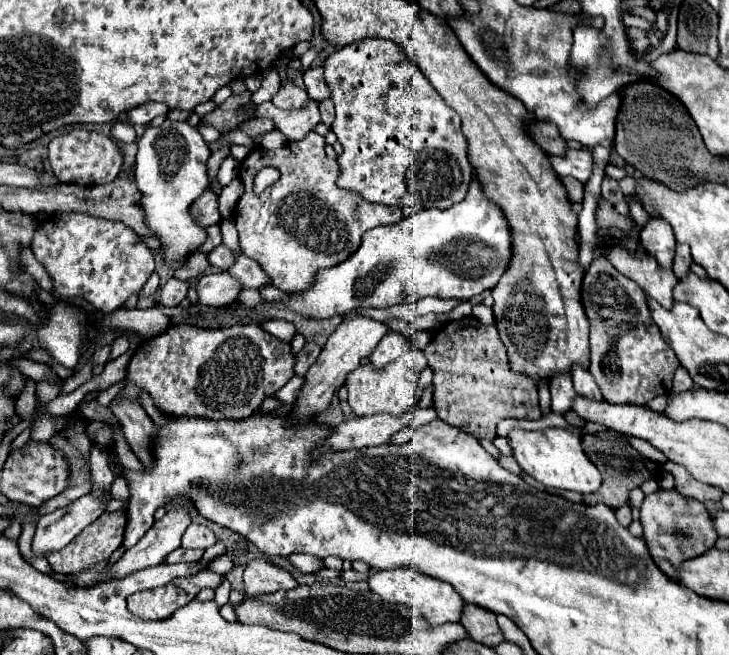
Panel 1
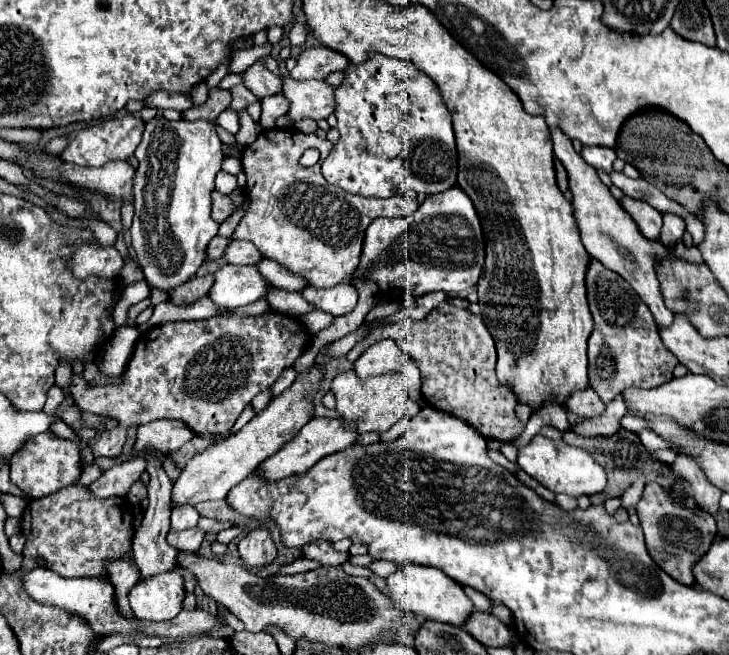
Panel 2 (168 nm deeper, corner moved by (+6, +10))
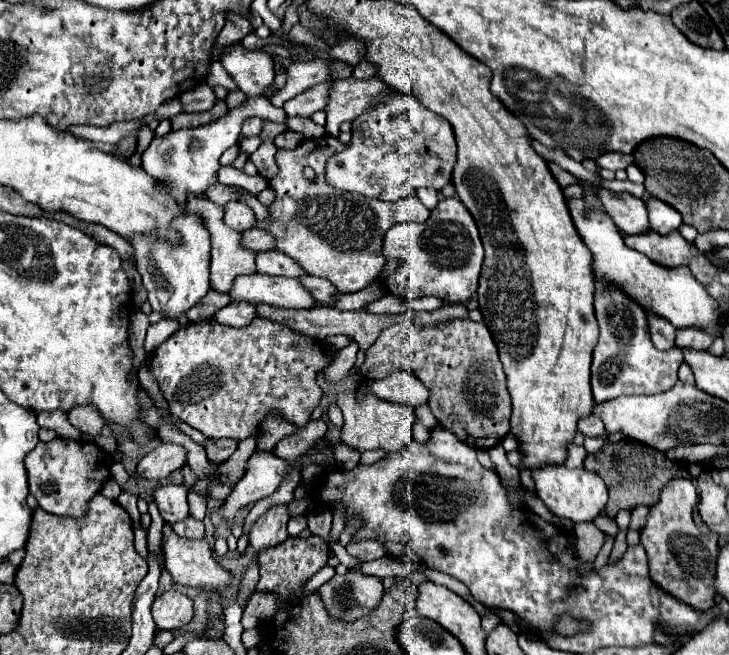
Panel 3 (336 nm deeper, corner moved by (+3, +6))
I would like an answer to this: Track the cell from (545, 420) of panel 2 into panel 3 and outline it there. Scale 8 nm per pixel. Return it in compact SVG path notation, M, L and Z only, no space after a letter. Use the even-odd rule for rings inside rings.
M570 442L570 444L568 444L566 466L568 466L568 468L578 468L578 466L582 466L582 462L584 462L584 456L586 456L586 450L584 450L584 446L578 446L578 444Z

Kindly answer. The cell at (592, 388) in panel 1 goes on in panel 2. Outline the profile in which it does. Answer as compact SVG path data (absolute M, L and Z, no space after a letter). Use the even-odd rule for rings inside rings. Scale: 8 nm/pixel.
M587 388L583 392L575 392L573 398L567 402L567 410L581 418L595 418L605 412L605 404L599 400L599 396Z

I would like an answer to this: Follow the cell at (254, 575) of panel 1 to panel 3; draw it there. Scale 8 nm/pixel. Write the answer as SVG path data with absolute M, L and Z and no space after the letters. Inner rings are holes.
M286 506L270 508L266 514L262 514L254 522L254 526L250 530L250 546L256 552L262 552L266 548L282 544L288 538L288 532L286 532L288 520L290 520L290 516L288 516Z

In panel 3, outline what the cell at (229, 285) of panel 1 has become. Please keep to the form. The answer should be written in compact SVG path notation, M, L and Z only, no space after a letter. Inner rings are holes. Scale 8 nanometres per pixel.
M268 274L236 276L230 300L248 304L272 304L280 308L312 308L316 304L316 300L298 280Z

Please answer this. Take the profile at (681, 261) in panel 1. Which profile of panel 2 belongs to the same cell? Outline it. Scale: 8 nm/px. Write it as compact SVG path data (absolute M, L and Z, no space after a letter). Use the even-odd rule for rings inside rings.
M665 212L663 214L663 228L661 228L661 234L659 234L659 242L669 246L669 244L675 244L677 240L681 240L685 232L685 220L677 214L671 214L671 212Z

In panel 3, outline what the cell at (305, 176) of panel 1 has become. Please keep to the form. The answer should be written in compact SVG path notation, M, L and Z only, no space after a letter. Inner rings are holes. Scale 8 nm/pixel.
M328 134L318 138L318 140L316 138L304 140L294 150L280 148L276 152L276 158L274 158L278 172L268 182L268 186L276 192L276 200L268 208L268 218L256 220L254 226L272 234L274 240L276 240L276 250L280 250L286 256L290 256L292 260L296 260L308 274L330 280L332 284L336 284L336 288L340 288L340 292L358 292L358 290L366 288L370 282L374 282L376 276L382 272L382 266L384 266L382 240L384 240L384 234L398 222L424 222L430 216L430 210L420 202L420 198L416 194L408 194L406 198L402 198L398 202L382 202L382 200L376 200L376 198L364 198L360 194L342 192L342 190L336 190L330 184L326 184L326 180L324 180L326 160L330 156L338 154L344 148L346 146L338 138L328 136ZM306 166L316 170L314 180L304 178L302 170ZM284 196L294 198L294 214L284 214L284 204L282 204Z

